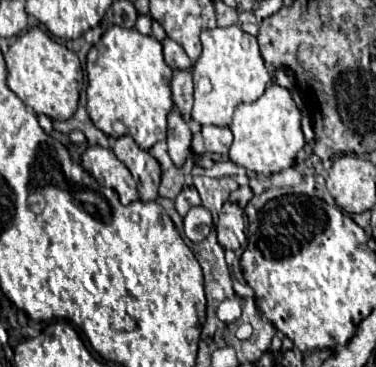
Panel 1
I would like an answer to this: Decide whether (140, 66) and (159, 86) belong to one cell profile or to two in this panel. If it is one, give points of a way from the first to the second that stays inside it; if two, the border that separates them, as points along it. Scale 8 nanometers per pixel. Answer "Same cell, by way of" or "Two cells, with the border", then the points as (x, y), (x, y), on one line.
Same cell, by way of (159, 85)

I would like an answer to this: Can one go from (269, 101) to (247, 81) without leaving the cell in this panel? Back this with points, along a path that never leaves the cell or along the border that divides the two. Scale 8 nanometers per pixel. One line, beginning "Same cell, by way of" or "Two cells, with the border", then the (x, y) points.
Two cells, with the border (230, 126), (235, 109), (240, 104), (254, 103), (263, 95), (268, 84), (272, 82)

